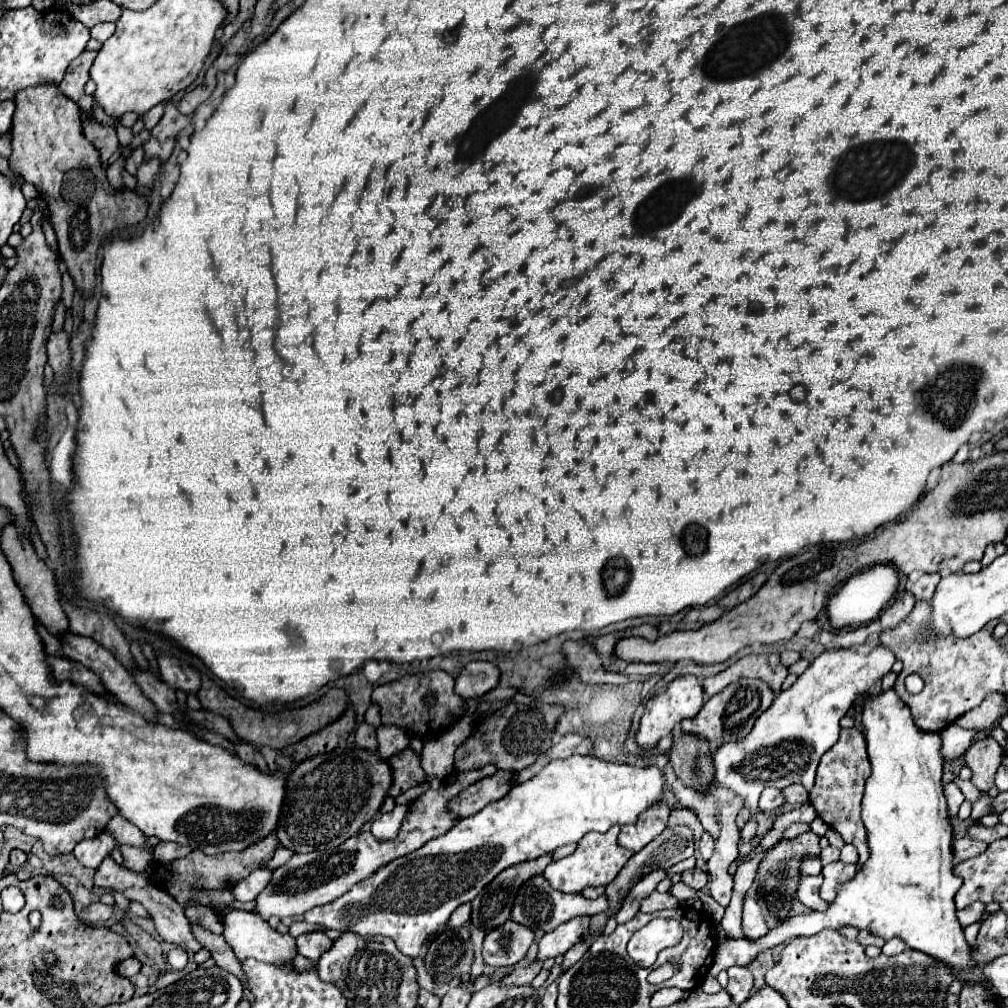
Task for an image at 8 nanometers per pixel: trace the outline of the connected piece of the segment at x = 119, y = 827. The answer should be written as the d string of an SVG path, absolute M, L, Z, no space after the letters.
M118 814L110 818L110 822L106 824L104 832L108 832L118 844L130 844L130 846L138 844L138 846L146 848L146 844L144 844L146 836L144 836L134 824L126 822L126 820L124 820L122 816L118 816Z

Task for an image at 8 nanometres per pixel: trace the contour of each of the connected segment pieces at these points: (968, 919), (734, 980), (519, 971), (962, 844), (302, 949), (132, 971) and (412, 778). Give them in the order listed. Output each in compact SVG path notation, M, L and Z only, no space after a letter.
M974 902L962 910L958 910L958 920L962 924L962 928L966 928L968 924L978 922L984 916L984 904L982 902Z
M742 966L728 968L726 992L730 994L730 998L732 998L732 1002L736 1006L740 1006L750 996L752 986L754 986L754 976L752 976L752 972L748 968L742 968Z
M534 962L528 968L514 968L500 980L500 986L528 986L540 970L542 970L542 962Z
M964 836L964 838L954 842L954 862L962 862L966 858L974 858L974 856L982 854L986 848L988 848L986 842L980 842L980 840L974 840L970 836Z
M310 932L310 934L300 934L296 938L296 948L298 948L298 954L306 956L308 960L312 962L318 962L318 958L330 950L334 944L332 938L328 938L326 934L322 932Z
M126 958L124 962L118 962L116 972L118 972L120 976L124 976L124 978L132 978L132 976L136 976L136 974L140 972L140 968L142 968L140 960L136 960L136 958Z
M404 750L402 754L388 758L386 762L392 768L392 786L388 790L388 796L396 798L408 788L424 782L424 770L420 766L420 758L412 750Z

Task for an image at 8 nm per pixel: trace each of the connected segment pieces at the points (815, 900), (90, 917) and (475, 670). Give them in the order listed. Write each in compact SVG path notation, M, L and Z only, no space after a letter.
M820 874L818 876L802 876L802 880L798 882L798 890L796 890L798 900L812 910L826 910L828 902L824 902L818 894L820 886L822 886L822 876Z
M94 902L88 908L84 908L78 918L82 918L84 924L96 924L96 922L106 922L112 916L112 906L106 906L102 902Z
M470 662L456 678L456 694L462 698L482 698L500 682L500 672L492 662Z

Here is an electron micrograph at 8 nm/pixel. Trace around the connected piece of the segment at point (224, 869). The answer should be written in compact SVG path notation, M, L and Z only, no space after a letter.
M274 834L262 838L260 842L254 842L252 846L248 846L242 852L226 852L226 854L216 854L216 856L208 856L202 850L192 850L186 858L178 858L172 862L160 862L154 860L152 862L152 884L156 884L158 888L166 890L168 894L172 894L172 898L180 904L180 906L188 906L188 904L196 904L194 902L194 894L192 890L230 890L232 886L236 886L236 882L244 880L254 868L260 868L264 862L268 862L274 854L278 846L278 838Z

